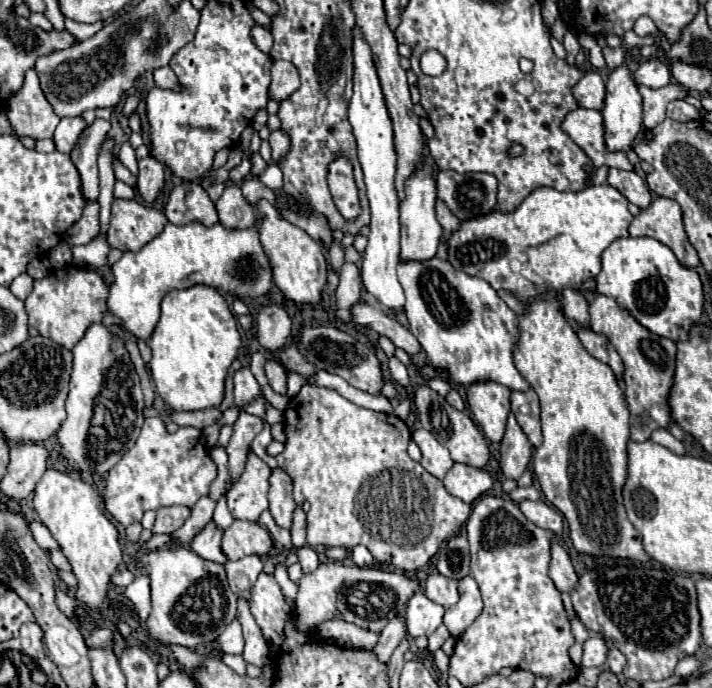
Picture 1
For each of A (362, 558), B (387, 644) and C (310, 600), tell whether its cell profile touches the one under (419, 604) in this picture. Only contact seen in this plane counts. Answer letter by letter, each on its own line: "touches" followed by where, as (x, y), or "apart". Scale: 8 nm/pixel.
A: apart
B: touches (406, 625)
C: touches (408, 599)

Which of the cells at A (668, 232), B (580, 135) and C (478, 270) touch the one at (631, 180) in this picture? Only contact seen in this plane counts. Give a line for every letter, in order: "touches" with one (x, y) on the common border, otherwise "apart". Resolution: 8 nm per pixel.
A: touches (649, 203)
B: touches (622, 169)
C: touches (618, 191)

